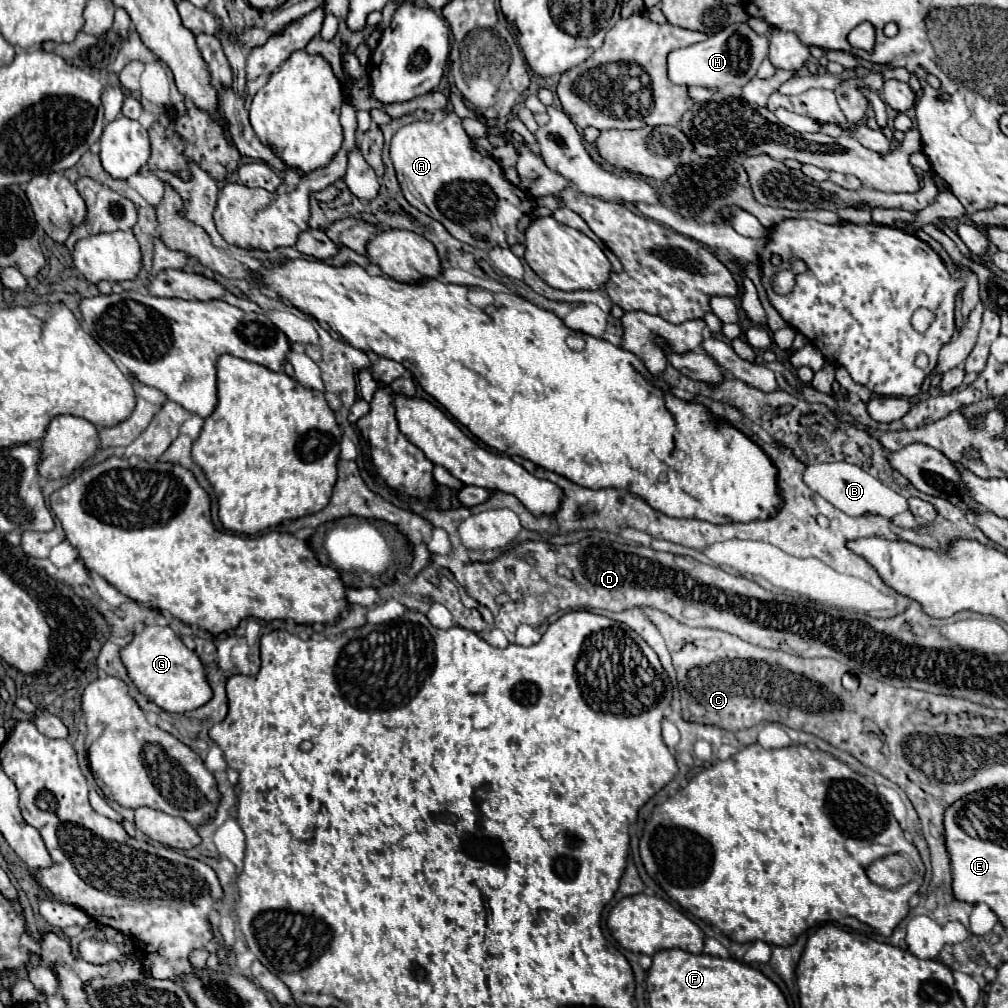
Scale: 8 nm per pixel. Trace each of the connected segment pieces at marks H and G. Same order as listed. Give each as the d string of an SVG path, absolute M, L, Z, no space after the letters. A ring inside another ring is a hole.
M734 23L702 43L694 43L668 53L668 79L682 87L706 87L722 91L726 85L744 87L768 55L768 39L756 35L748 23Z
M146 625L142 633L134 635L132 643L128 643L120 655L138 691L168 713L192 711L212 699L204 663L200 661L196 651L188 649L168 625Z

